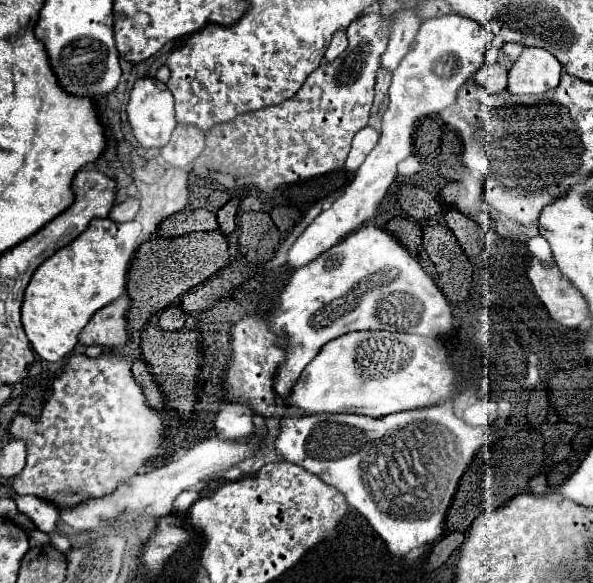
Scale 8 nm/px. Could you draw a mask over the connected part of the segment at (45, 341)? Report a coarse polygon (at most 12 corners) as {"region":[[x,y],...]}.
{"region":[[93,219],[33,273],[21,321],[61,361],[125,293],[141,225]]}

